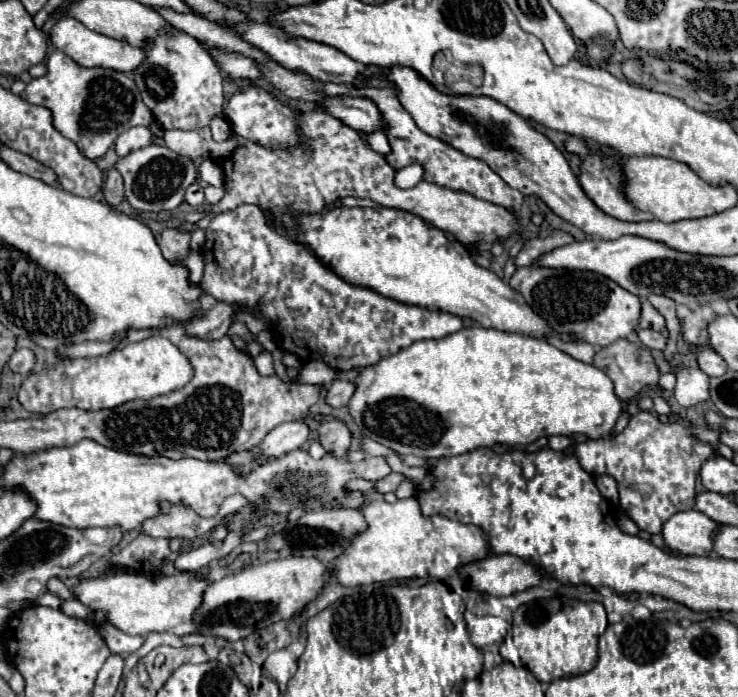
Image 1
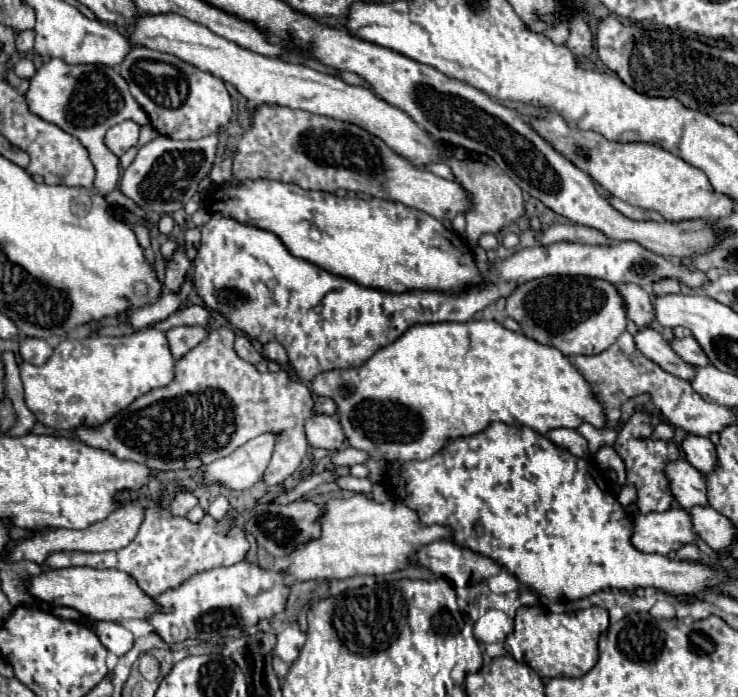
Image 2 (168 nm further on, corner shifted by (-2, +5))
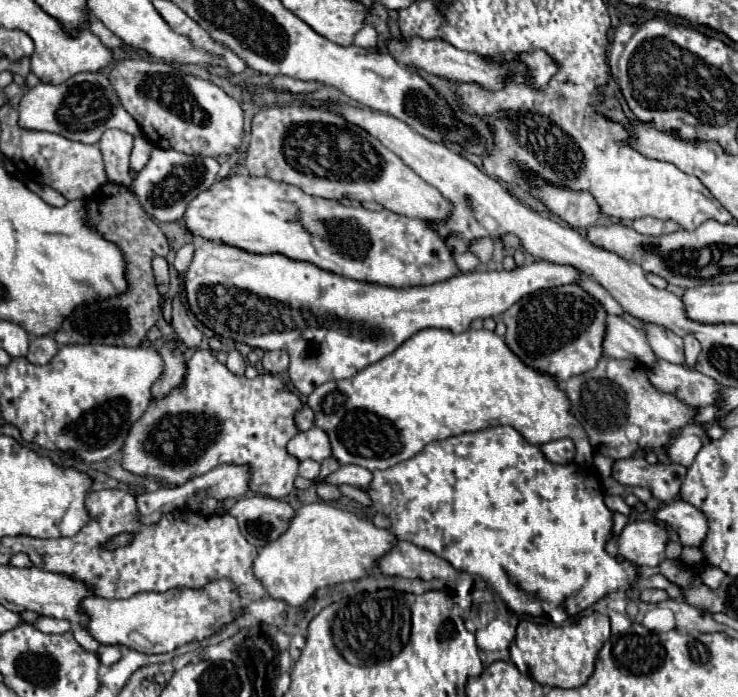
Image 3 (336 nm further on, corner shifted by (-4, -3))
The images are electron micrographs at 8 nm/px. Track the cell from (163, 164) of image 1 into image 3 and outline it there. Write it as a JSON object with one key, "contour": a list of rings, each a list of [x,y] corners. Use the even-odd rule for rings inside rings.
{"contour":[[[154,149],[150,155],[148,165],[138,173],[132,181],[132,191],[140,197],[144,209],[150,217],[158,221],[180,221],[188,203],[200,193],[206,191],[218,173],[220,165],[212,157],[198,157],[198,155],[184,155],[172,149]]]}

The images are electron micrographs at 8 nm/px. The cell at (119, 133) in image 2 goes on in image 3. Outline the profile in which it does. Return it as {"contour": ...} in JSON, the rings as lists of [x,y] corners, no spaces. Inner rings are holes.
{"contour":[[[108,129],[100,137],[100,151],[106,163],[106,175],[112,183],[124,183],[126,187],[132,183],[128,157],[132,151],[132,135],[120,129]]]}

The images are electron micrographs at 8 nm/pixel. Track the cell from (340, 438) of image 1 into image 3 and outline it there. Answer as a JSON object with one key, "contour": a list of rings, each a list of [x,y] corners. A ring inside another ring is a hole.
{"contour":[[[312,427],[304,433],[298,433],[290,443],[288,443],[288,453],[292,457],[296,457],[298,461],[304,459],[314,459],[314,461],[322,461],[326,457],[330,457],[332,449],[328,443],[328,435],[324,435],[324,431],[320,431],[318,427]]]}

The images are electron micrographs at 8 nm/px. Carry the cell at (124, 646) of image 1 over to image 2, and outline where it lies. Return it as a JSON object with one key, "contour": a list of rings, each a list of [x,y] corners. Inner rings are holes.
{"contour":[[[96,621],[96,635],[100,637],[102,645],[110,651],[116,653],[118,657],[126,655],[132,645],[134,645],[134,635],[132,631],[128,631],[126,627],[122,627],[120,623],[112,623],[112,621]]]}

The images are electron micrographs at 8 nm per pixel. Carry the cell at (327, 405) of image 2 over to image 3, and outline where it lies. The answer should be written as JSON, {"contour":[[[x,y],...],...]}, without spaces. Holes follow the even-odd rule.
{"contour":[[[304,405],[300,411],[296,411],[296,413],[294,413],[294,421],[296,421],[298,431],[308,431],[308,429],[314,425],[314,419],[312,419],[312,409]]]}

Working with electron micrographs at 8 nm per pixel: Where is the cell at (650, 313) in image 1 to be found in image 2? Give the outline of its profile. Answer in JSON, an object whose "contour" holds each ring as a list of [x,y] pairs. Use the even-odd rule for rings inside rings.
{"contour":[[[620,283],[618,289],[622,291],[622,297],[626,299],[628,319],[632,319],[640,329],[650,327],[650,323],[656,319],[656,309],[652,305],[650,293],[634,283],[624,283],[624,285]]]}

